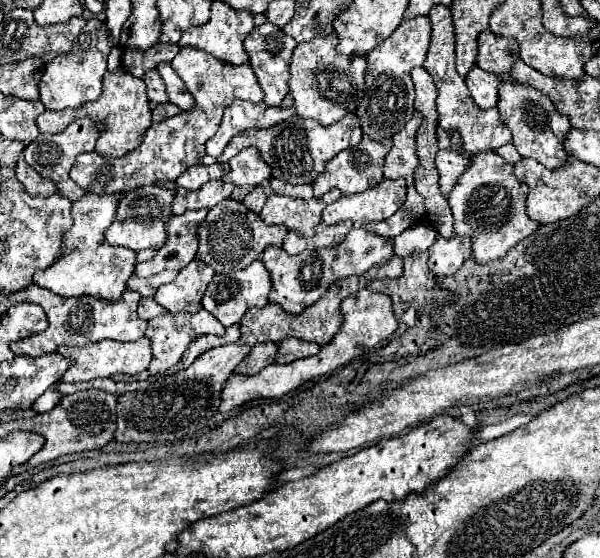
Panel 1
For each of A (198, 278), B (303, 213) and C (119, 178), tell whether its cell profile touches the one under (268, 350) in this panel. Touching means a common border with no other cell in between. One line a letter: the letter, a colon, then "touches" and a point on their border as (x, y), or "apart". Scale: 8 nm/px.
A: apart
B: apart
C: apart

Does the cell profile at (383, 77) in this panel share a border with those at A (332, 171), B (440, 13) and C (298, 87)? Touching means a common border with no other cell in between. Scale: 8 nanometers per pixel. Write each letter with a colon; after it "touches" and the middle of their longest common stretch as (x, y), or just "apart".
A: touches (374, 139)
B: touches (429, 39)
C: touches (363, 83)

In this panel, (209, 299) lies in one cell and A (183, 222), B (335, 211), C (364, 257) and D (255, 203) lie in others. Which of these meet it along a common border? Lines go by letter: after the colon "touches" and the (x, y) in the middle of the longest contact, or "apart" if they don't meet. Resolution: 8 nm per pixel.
A: apart
B: apart
C: touches (269, 277)
D: apart

